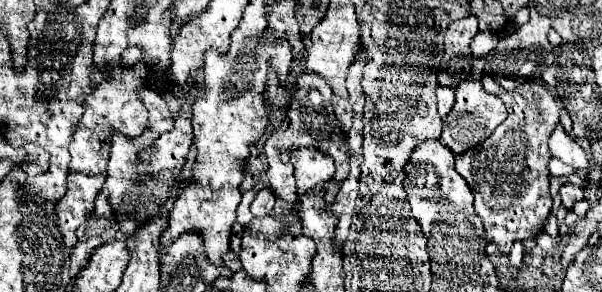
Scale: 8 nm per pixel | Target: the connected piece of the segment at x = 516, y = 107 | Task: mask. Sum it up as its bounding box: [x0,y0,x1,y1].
[455,80,559,254]

